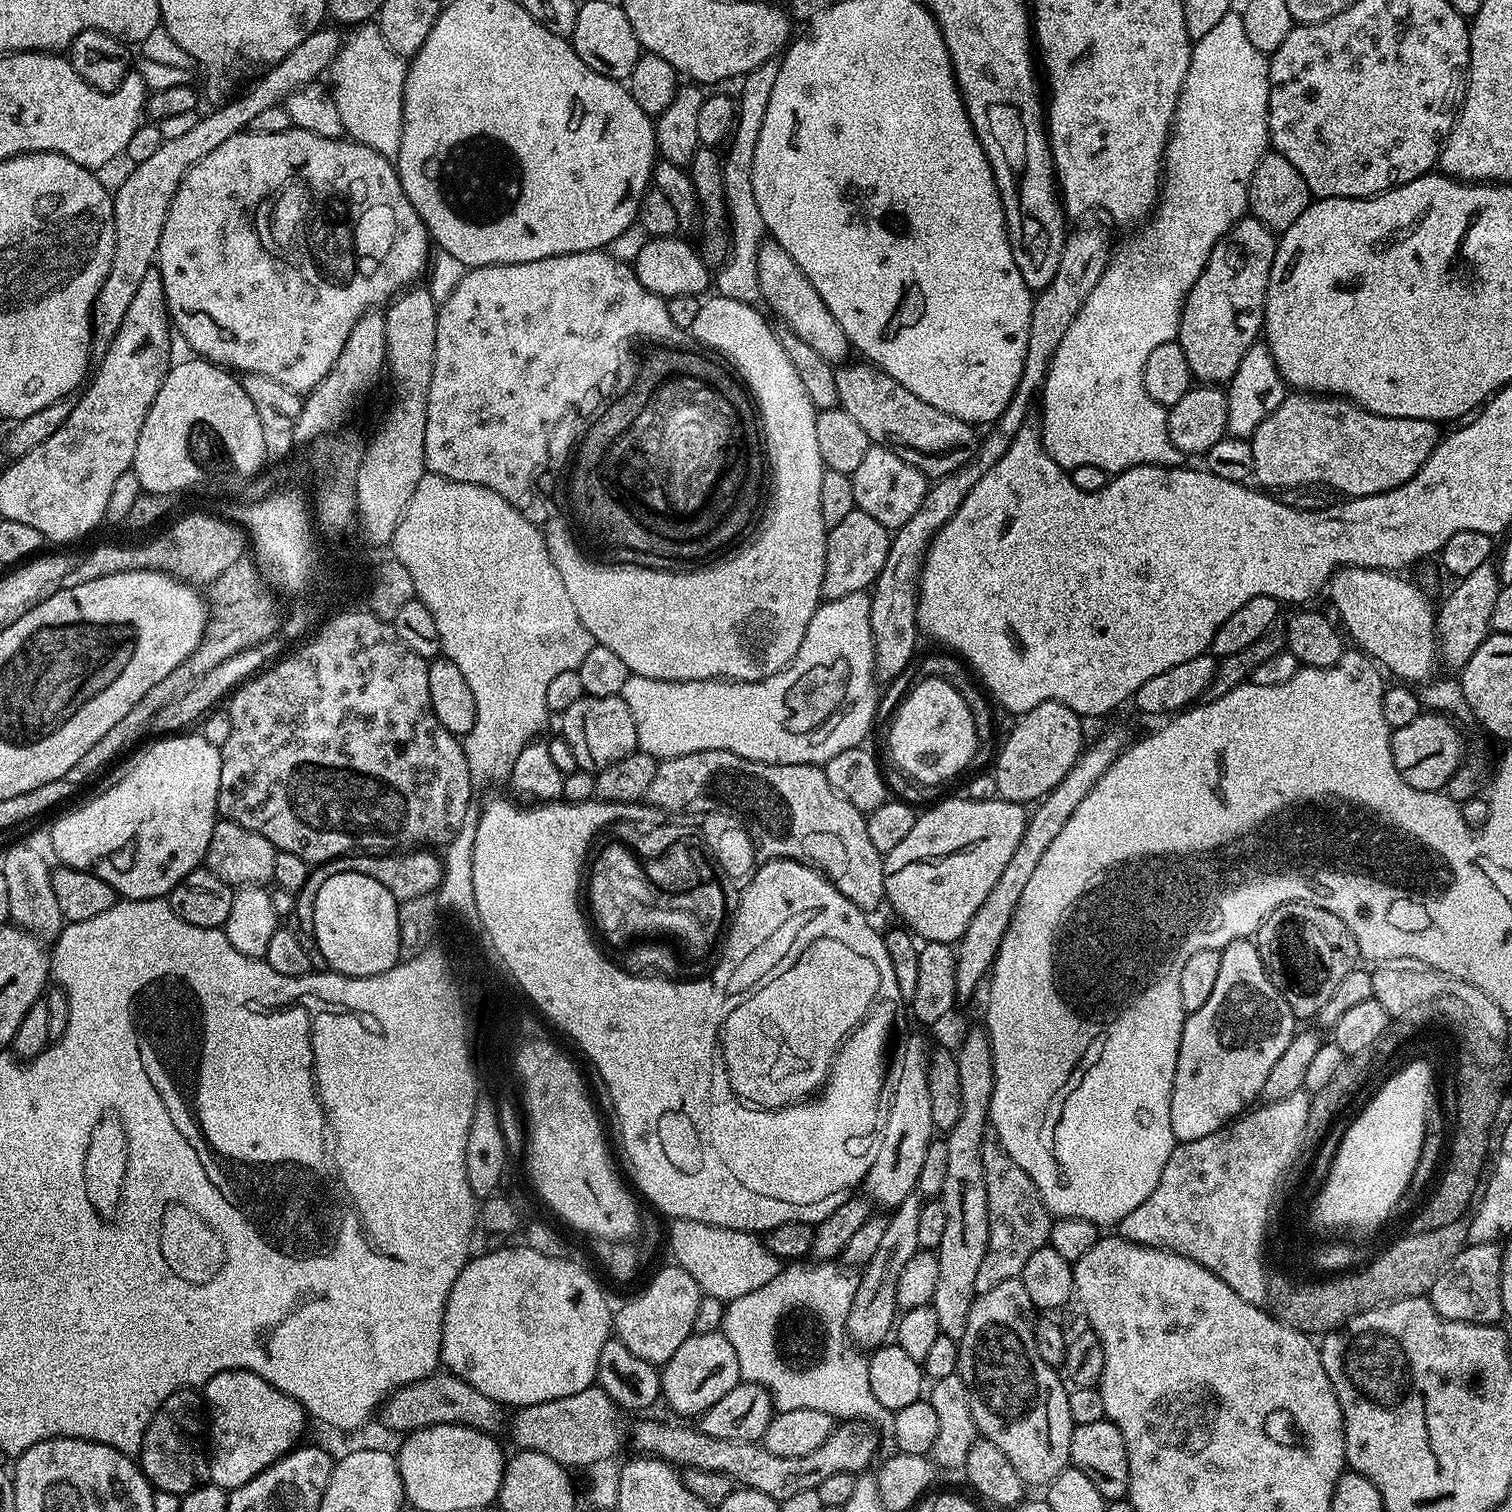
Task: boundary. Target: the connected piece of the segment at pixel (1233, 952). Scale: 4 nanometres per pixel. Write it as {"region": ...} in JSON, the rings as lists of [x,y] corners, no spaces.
{"region":[[[1251,939],[1235,940],[1224,948],[1219,949],[1220,965],[1218,966],[1218,979],[1214,981],[1214,991],[1210,993],[1210,998],[1206,998],[1206,1006],[1198,1010],[1187,1013],[1180,1039],[1180,1049],[1178,1050],[1178,1066],[1174,1074],[1174,1086],[1172,1087],[1172,1097],[1170,1098],[1170,1130],[1177,1141],[1197,1140],[1206,1138],[1206,1134],[1214,1134],[1225,1124],[1236,1119],[1253,1103],[1255,1096],[1259,1097],[1266,1086],[1266,1074],[1270,1074],[1270,1069],[1274,1067],[1274,1062],[1278,1062],[1278,1057],[1286,1051],[1286,1046],[1290,1046],[1293,1036],[1298,1031],[1298,1021],[1296,1015],[1286,1006],[1280,991],[1270,982],[1270,978],[1264,973],[1264,963],[1258,954],[1255,943]]]}

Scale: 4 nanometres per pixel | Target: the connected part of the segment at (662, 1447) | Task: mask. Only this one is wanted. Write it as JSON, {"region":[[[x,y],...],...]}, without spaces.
{"region":[[[644,1420],[640,1425],[633,1427],[630,1432],[631,1443],[636,1443],[636,1452],[640,1454],[654,1454],[657,1460],[667,1460],[673,1466],[685,1468],[701,1468],[707,1472],[726,1474],[737,1485],[753,1488],[777,1502],[791,1498],[793,1494],[799,1494],[802,1490],[816,1488],[826,1478],[843,1472],[863,1473],[868,1463],[878,1455],[878,1432],[871,1423],[863,1420],[845,1420],[837,1423],[832,1432],[811,1454],[802,1454],[802,1458],[786,1458],[778,1454],[770,1454],[763,1443],[749,1442],[747,1440],[722,1440],[710,1438],[706,1433],[700,1431],[699,1427],[675,1428],[672,1424],[659,1424],[656,1420]]]}

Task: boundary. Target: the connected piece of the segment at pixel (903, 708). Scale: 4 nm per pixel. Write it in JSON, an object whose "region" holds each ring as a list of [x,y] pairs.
{"region":[[[929,676],[921,679],[921,684],[912,688],[912,693],[896,708],[896,717],[888,728],[888,752],[892,760],[908,776],[913,776],[920,784],[940,784],[951,776],[956,776],[969,763],[976,758],[976,727],[974,718],[970,714],[970,706],[950,686],[950,682],[938,679],[937,676]]]}

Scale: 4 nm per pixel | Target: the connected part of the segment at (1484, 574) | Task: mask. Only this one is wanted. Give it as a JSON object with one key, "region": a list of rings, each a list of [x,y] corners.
{"region":[[[1489,562],[1478,566],[1478,570],[1459,577],[1455,581],[1456,589],[1438,604],[1436,612],[1436,642],[1438,660],[1448,668],[1462,670],[1470,658],[1474,658],[1474,650],[1482,646],[1482,642],[1493,631],[1491,615],[1494,604],[1502,587],[1500,574],[1495,563]]]}

